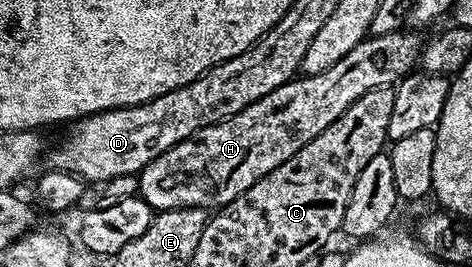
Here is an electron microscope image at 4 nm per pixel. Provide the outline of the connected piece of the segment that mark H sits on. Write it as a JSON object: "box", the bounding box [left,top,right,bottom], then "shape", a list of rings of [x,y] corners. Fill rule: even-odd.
{"box":[137,30,420,212],"shape":[[[415,30],[371,36],[353,46],[353,50],[349,50],[341,62],[329,66],[329,70],[312,76],[300,75],[277,86],[277,90],[265,94],[265,98],[257,98],[257,102],[227,120],[197,130],[197,134],[177,142],[177,146],[153,158],[153,162],[137,173],[139,199],[161,212],[171,208],[224,208],[245,194],[253,182],[277,170],[281,162],[289,162],[301,146],[313,142],[321,130],[337,122],[357,98],[374,88],[398,84],[420,59],[419,36]]]}

